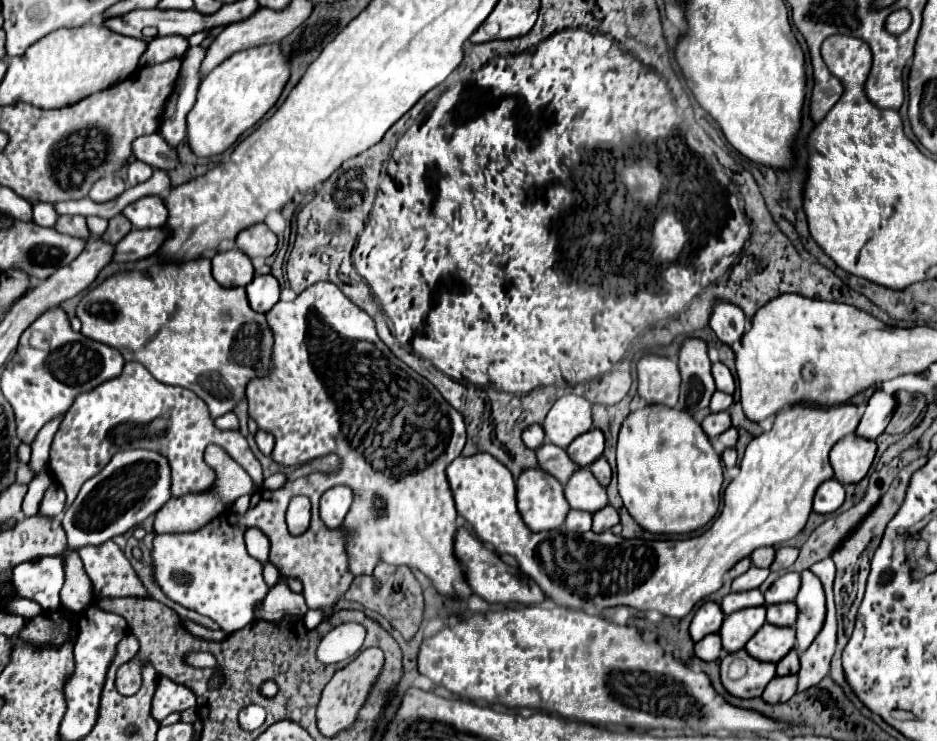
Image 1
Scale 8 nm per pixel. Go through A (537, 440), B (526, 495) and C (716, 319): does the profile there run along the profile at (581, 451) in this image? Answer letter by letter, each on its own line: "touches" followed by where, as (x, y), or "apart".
A: apart
B: apart
C: apart

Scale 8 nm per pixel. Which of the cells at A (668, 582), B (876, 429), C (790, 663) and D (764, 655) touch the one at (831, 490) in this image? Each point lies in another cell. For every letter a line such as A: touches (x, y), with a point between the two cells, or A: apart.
A: touches (816, 489)
B: apart
C: apart
D: apart

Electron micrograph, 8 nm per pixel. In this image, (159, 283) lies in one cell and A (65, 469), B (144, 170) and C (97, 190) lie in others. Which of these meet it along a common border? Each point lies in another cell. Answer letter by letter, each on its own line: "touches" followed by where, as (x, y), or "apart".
A: touches (173, 385)
B: apart
C: apart

